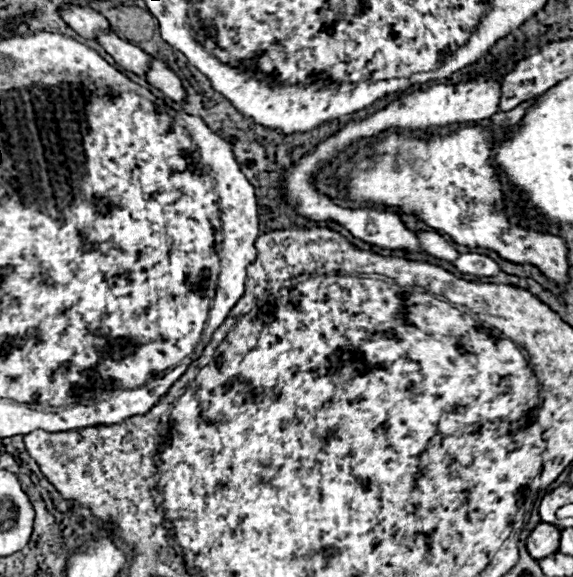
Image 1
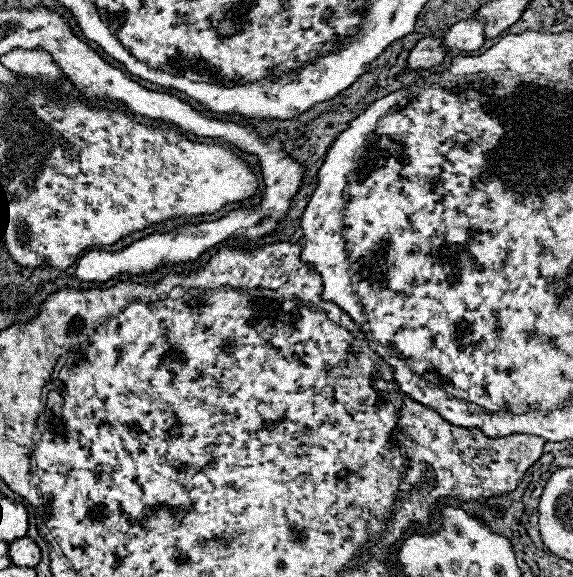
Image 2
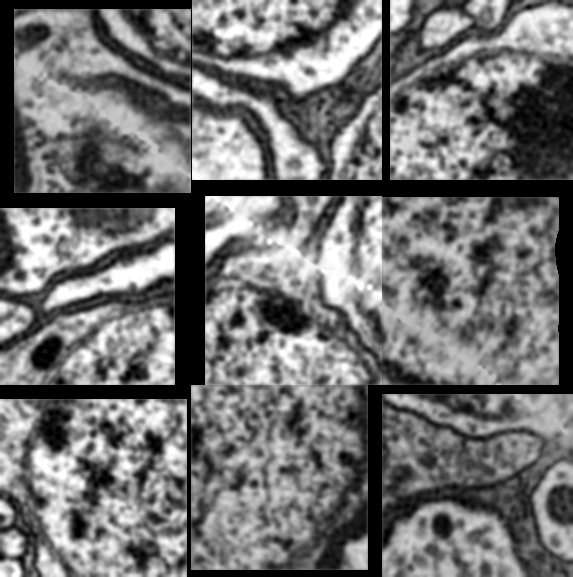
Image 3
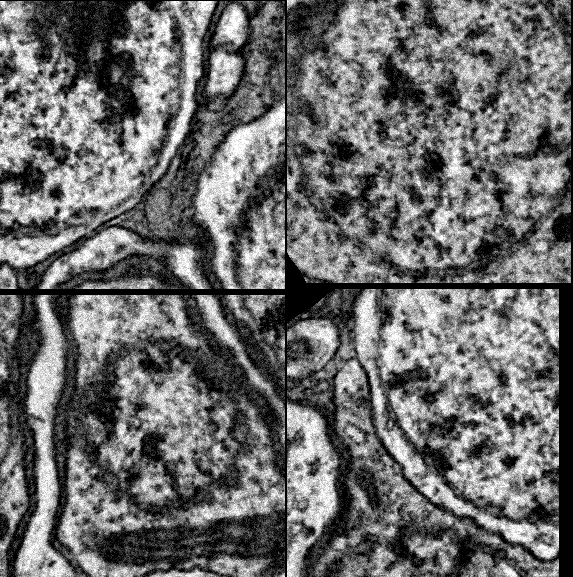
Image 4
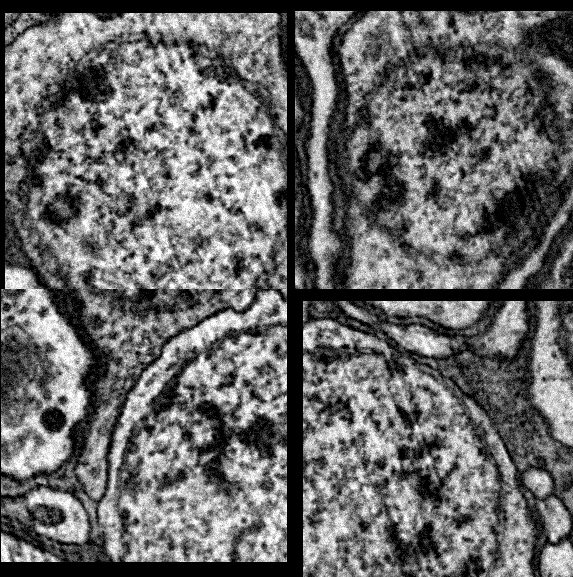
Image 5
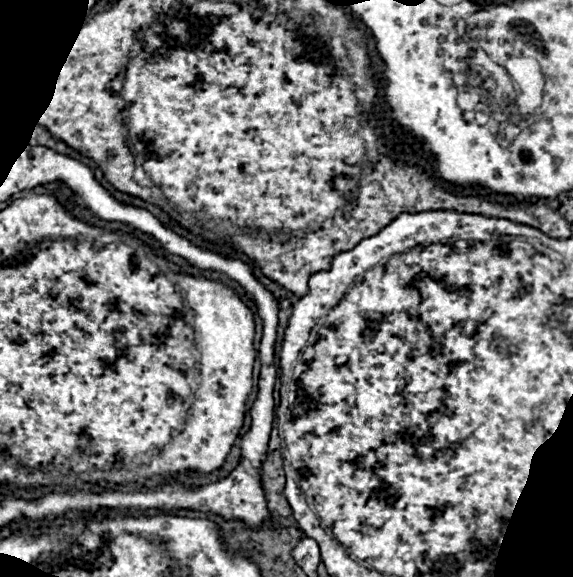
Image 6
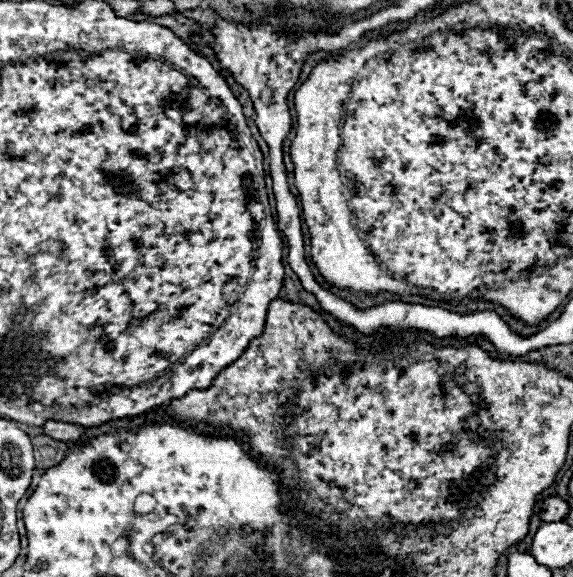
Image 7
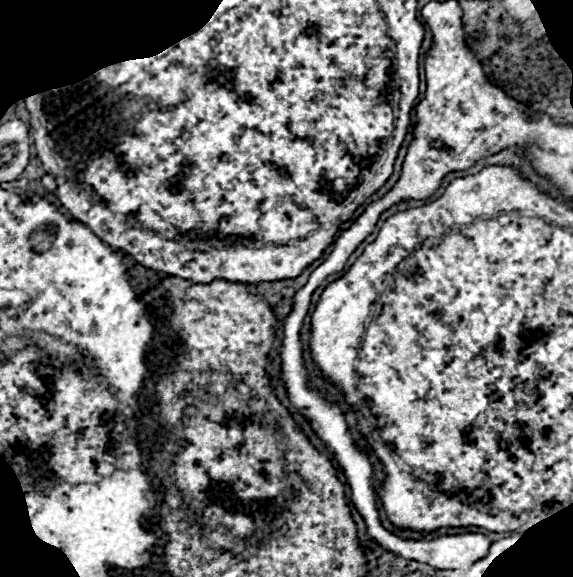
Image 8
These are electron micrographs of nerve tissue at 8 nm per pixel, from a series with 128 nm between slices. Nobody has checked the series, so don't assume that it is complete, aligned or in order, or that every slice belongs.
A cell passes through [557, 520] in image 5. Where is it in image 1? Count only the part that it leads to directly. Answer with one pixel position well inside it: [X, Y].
[169, 85]

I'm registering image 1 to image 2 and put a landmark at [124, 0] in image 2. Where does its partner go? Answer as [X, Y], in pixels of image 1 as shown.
[450, 0]

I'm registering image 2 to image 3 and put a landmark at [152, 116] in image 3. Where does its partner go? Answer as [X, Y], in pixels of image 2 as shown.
[132, 105]

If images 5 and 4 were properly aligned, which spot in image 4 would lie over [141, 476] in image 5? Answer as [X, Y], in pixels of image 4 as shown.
[402, 383]

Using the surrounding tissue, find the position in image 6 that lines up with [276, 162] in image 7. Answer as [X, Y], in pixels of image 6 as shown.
[261, 420]

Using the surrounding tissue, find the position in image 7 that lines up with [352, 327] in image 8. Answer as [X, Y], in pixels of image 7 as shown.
[359, 263]

